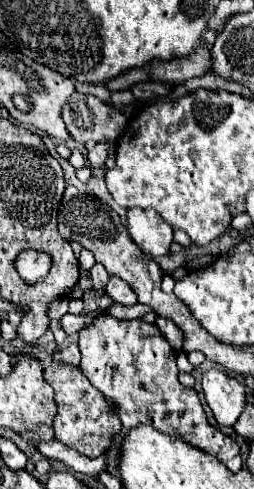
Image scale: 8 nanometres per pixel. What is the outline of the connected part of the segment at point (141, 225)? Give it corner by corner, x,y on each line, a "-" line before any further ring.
152,208
128,210
128,232
144,254
158,258
170,254
172,228

